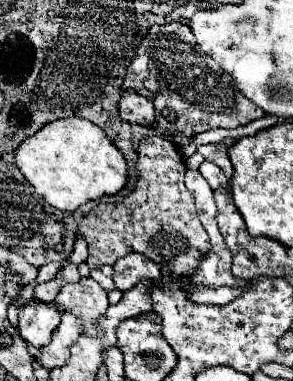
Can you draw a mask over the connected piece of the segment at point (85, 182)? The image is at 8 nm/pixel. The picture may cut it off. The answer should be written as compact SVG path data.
M76 116L50 122L40 132L36 132L32 138L26 138L16 152L16 166L22 170L26 180L36 188L40 196L50 206L62 212L74 212L90 200L98 200L102 196L114 196L128 182L128 166L126 166L122 152L116 148L116 144L104 134L102 128L98 128L90 120L82 120Z

